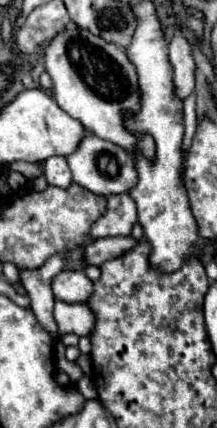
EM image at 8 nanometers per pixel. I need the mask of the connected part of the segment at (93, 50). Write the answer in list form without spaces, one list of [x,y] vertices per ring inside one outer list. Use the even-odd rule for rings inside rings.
[[[69,23],[65,31],[47,41],[43,47],[43,61],[45,71],[53,81],[53,99],[63,111],[81,121],[81,125],[97,137],[109,139],[127,151],[141,147],[141,151],[153,159],[153,139],[141,139],[141,143],[137,143],[137,139],[121,127],[121,111],[133,111],[133,107],[137,107],[137,71],[133,71],[133,65],[121,47]]]

